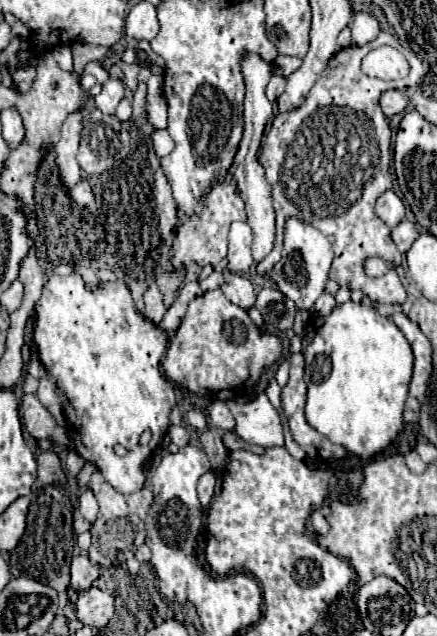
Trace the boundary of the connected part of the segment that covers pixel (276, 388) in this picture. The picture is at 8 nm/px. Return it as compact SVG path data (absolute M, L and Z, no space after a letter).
M275 378L269 382L269 386L267 386L267 390L265 390L265 392L267 392L267 396L269 396L271 404L281 412L281 400L279 400L279 398L281 398L281 386L277 384L277 380L275 380Z

